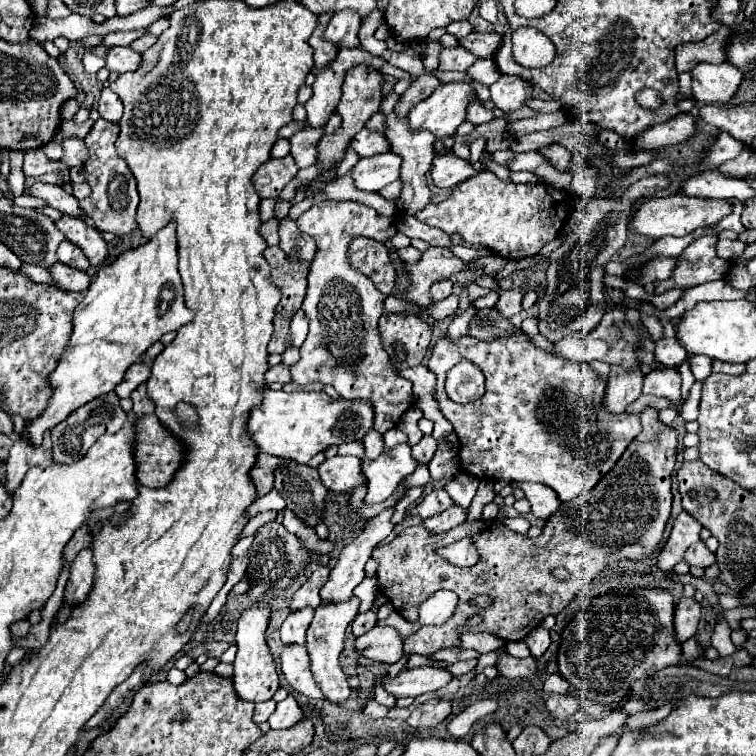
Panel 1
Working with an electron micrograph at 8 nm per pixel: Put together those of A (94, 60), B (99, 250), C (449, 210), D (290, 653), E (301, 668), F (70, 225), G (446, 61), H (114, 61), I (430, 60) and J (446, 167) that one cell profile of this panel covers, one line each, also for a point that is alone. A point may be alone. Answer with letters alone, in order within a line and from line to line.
A
B F
C
D E
G
H
I
J

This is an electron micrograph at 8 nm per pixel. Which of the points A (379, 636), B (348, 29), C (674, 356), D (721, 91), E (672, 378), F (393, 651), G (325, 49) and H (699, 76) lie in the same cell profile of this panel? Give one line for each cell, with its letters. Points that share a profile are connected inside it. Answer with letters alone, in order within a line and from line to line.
A F
B
C
D H
E
G

